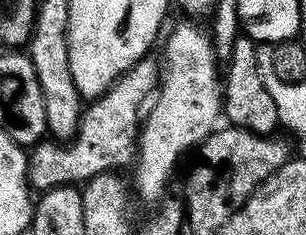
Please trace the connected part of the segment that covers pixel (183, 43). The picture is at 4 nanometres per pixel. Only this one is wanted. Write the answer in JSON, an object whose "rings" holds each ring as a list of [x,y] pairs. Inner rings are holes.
{"rings":[[[186,22],[190,24],[178,24],[174,29],[170,32],[170,37],[166,40],[166,68],[161,69],[160,72],[160,87],[157,89],[156,95],[153,97],[152,103],[149,105],[148,111],[145,113],[144,119],[141,121],[142,124],[142,133],[138,136],[138,165],[134,168],[134,184],[132,180],[132,188],[138,191],[138,196],[142,200],[155,200],[155,202],[161,201],[163,199],[164,193],[167,191],[166,183],[170,180],[170,175],[174,172],[174,167],[178,164],[178,159],[181,158],[182,155],[185,154],[186,151],[191,148],[191,150],[197,149],[199,145],[201,145],[202,141],[206,139],[207,136],[210,135],[211,132],[215,131],[216,125],[219,123],[220,117],[224,112],[224,86],[220,81],[220,65],[218,59],[216,58],[216,54],[214,53],[214,41],[212,39],[211,33],[209,31],[206,32],[201,28],[201,23],[198,22]]]}

